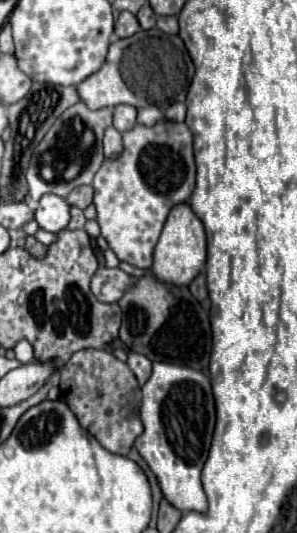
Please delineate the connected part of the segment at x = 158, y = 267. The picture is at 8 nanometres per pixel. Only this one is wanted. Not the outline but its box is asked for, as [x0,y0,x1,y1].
[152,202,206,286]

